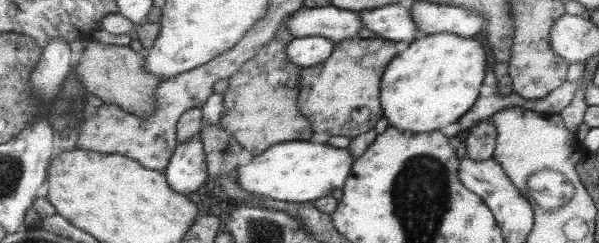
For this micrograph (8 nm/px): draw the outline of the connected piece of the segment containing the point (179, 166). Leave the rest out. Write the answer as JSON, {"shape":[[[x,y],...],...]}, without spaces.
{"shape":[[[199,134],[187,138],[182,144],[176,143],[163,175],[176,194],[196,192],[200,186],[209,182]]]}

